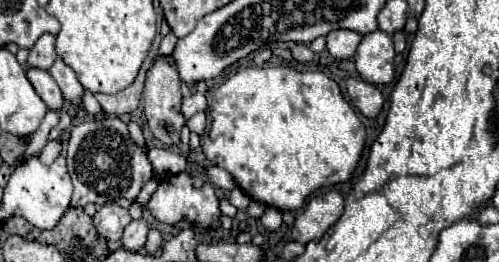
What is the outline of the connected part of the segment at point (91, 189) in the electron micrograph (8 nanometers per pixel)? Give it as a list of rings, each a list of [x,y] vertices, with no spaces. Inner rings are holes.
[[[103,117],[75,125],[67,143],[67,167],[75,185],[71,199],[73,207],[85,207],[87,203],[115,203],[121,197],[135,199],[145,181],[157,175],[149,163],[147,149],[131,139],[127,125],[119,117]]]

